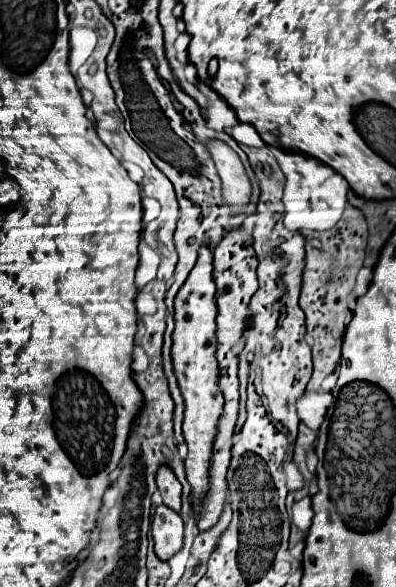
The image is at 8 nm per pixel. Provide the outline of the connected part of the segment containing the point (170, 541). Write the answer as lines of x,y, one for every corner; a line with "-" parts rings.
159,505
151,523
155,555
169,561
183,545
183,519
165,505

